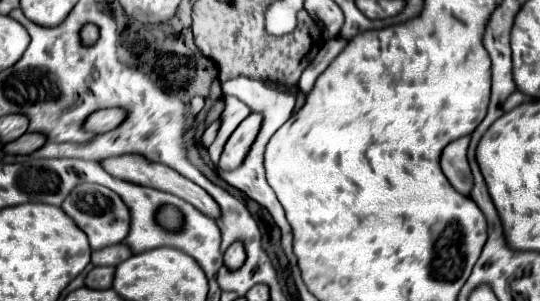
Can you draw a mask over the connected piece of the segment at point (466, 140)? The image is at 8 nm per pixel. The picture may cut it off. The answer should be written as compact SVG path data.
M462 136L462 138L452 140L442 152L442 170L444 170L446 178L458 192L462 192L466 196L470 194L470 190L474 186L472 170L468 164L468 158L466 158L468 144L470 144L470 136Z

